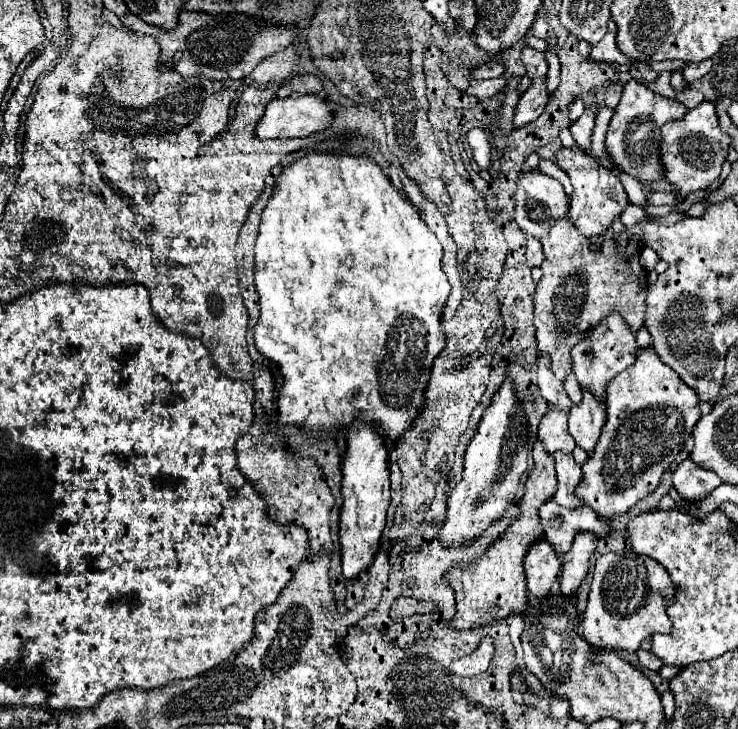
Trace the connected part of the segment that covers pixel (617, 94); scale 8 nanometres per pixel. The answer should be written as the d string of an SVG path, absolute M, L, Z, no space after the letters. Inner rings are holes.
M610 83L608 89L606 89L606 105L608 107L616 107L620 103L620 97L622 97L622 83Z

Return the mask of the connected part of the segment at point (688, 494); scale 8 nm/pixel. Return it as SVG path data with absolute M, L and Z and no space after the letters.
M690 457L676 467L676 471L672 473L672 481L674 481L674 487L678 489L678 493L688 501L702 499L710 491L714 491L718 485L722 485L722 481L716 473L696 465Z

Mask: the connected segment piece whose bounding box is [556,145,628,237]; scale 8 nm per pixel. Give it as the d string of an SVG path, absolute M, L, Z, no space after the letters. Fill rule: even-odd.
M576 145L562 147L556 153L556 165L568 173L572 187L574 187L574 193L570 195L570 211L568 211L570 221L576 225L576 229L584 237L602 235L628 205L628 197L620 179L610 169L604 169L590 153L584 153L584 149Z

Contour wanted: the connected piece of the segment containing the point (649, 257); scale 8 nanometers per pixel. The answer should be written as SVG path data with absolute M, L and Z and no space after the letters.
M644 247L642 249L642 265L648 269L648 271L652 271L654 267L656 267L656 263L658 263L658 253L654 251L654 249L650 249L650 247Z

